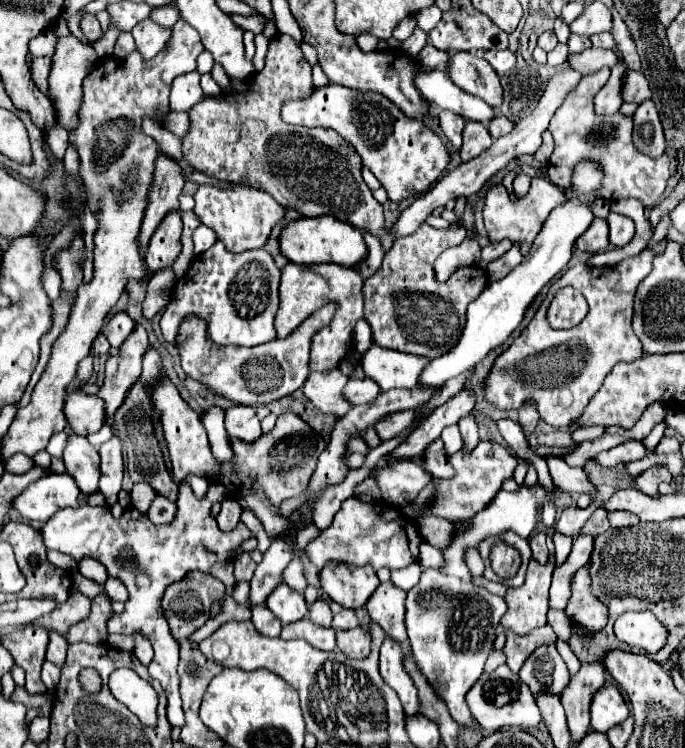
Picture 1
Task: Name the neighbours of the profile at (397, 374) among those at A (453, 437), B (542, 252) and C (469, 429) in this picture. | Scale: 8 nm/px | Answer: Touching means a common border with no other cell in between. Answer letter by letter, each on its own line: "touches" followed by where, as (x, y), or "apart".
A: apart
B: touches (421, 371)
C: apart

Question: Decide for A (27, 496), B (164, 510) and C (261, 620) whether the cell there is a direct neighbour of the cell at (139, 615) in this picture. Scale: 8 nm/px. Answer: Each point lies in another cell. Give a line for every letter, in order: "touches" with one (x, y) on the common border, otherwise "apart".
A: touches (63, 509)
B: touches (165, 523)
C: apart

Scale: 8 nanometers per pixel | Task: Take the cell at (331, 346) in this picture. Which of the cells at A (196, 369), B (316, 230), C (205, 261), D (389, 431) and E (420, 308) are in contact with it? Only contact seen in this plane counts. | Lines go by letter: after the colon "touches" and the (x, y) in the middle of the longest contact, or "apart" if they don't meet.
A: touches (315, 332)
B: touches (321, 263)
C: touches (278, 304)
D: apart
E: touches (364, 299)

